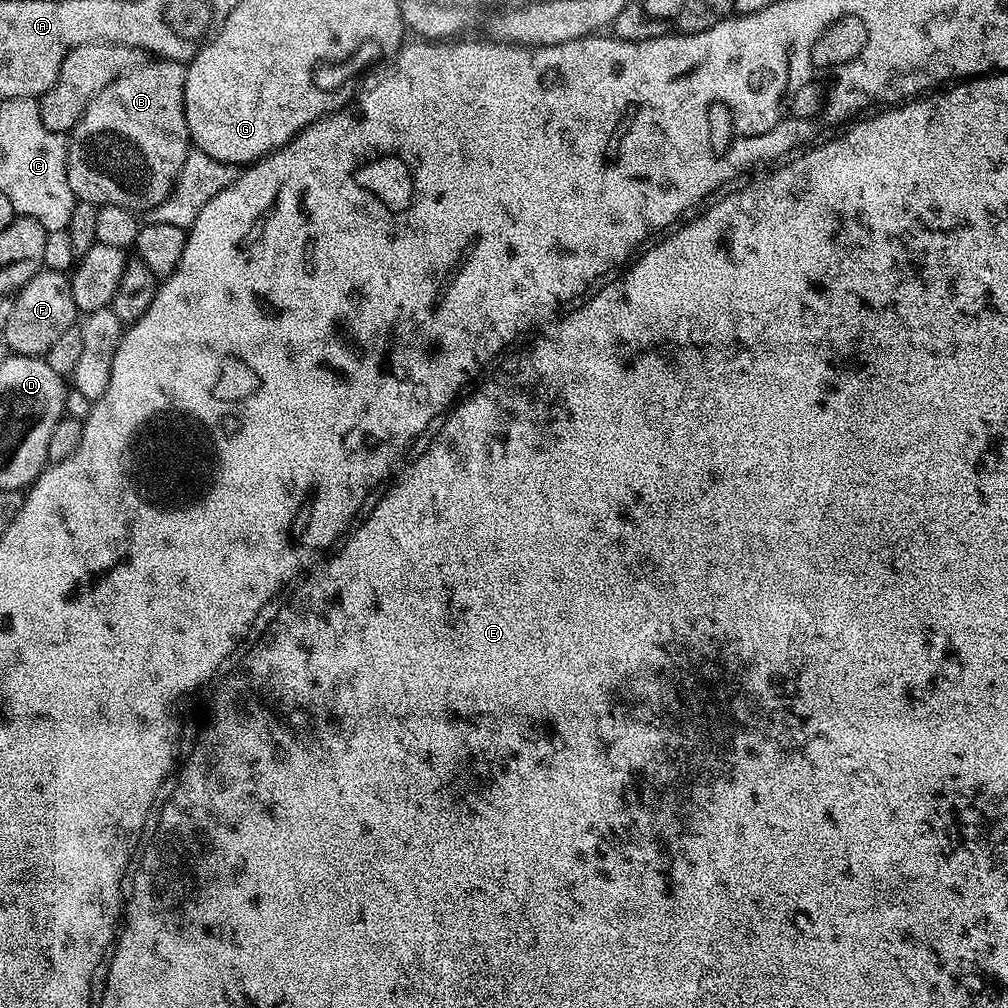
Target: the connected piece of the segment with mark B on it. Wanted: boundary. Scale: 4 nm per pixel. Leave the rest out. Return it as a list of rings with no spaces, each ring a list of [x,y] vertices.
[[[156,58],[151,62],[153,64],[141,63],[139,68],[110,82],[110,86],[86,106],[82,118],[72,127],[68,136],[68,181],[77,200],[97,206],[122,206],[140,214],[158,206],[172,193],[182,162],[186,162],[190,151],[184,113],[184,83],[188,69],[178,60]]]

